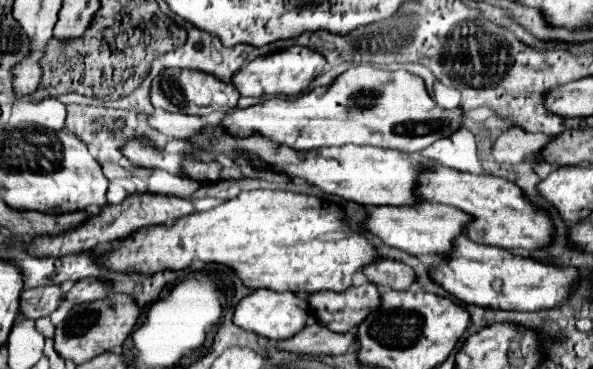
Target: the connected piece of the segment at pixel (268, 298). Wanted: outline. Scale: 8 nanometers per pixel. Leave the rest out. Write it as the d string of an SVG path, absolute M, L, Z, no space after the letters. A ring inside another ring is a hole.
M259 288L259 290L253 290L237 304L233 322L259 336L267 336L271 340L285 340L301 332L307 326L309 316L311 314L307 308L307 298L301 298L293 292L271 292L269 288Z

